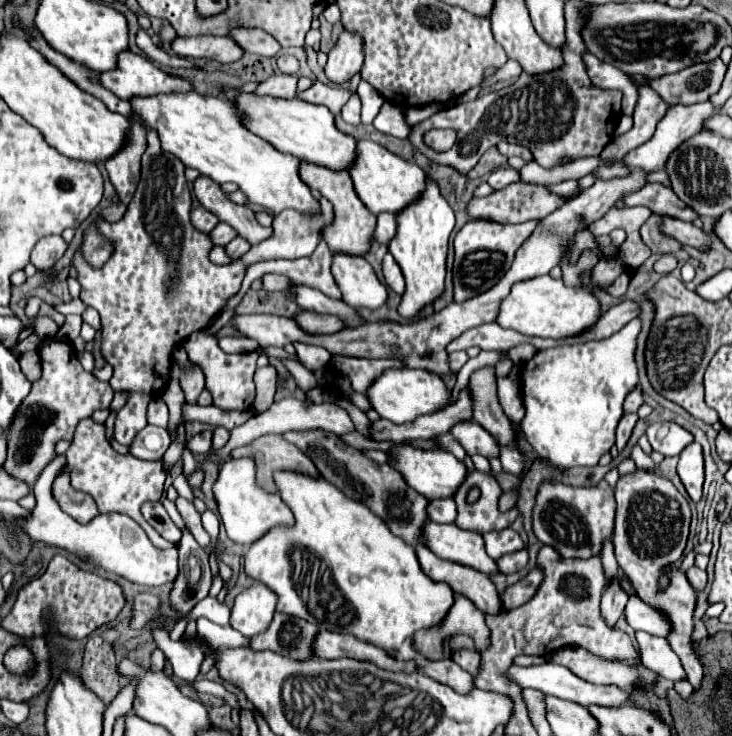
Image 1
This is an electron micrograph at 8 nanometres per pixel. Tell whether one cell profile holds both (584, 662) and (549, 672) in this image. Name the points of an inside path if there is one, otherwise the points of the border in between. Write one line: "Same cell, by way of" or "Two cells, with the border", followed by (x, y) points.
Two cells, with the border (549, 661), (569, 668), (573, 674), (587, 682), (598, 685), (615, 685), (630, 693)

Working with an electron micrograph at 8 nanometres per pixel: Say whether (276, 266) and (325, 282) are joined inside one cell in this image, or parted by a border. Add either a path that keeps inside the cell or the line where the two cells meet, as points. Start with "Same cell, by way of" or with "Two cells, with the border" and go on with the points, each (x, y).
Same cell, by way of (299, 278)

